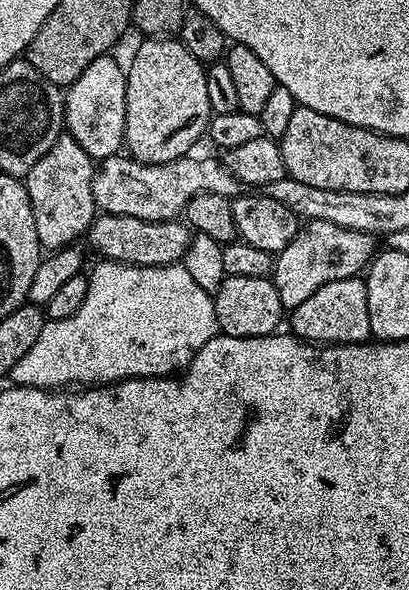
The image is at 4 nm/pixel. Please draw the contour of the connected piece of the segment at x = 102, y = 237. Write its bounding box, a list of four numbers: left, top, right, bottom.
[91,213,192,265]

